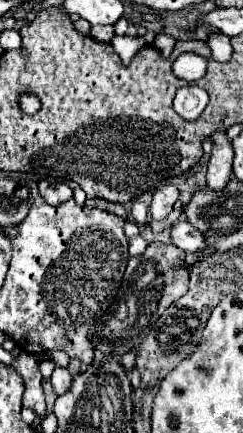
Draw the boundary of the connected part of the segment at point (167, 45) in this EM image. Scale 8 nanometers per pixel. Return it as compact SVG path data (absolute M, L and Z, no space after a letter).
M156 34L154 42L152 42L152 46L156 46L162 52L162 56L168 56L172 52L174 44L176 44L176 38L172 38L170 34Z

